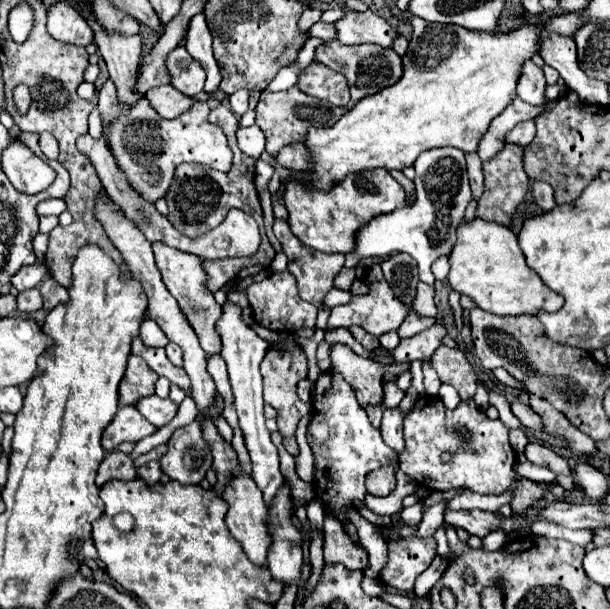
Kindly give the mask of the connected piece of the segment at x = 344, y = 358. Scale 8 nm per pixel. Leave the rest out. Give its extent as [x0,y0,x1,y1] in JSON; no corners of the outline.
[330,346,410,408]

